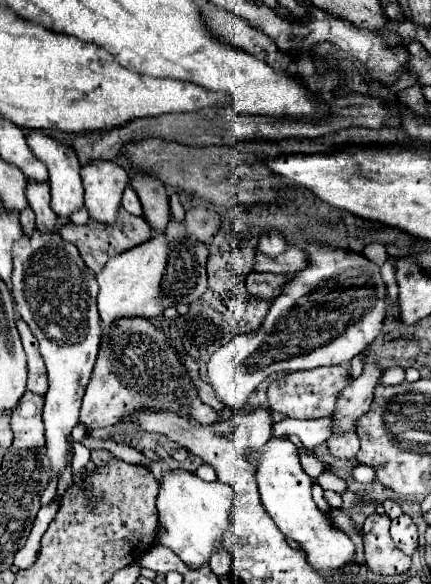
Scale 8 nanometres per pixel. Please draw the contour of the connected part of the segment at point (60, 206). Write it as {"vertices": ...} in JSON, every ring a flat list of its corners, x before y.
{"vertices":[[32,131,26,135,26,139,28,139,28,147,32,149,32,153,40,161,44,161,48,167,50,189,52,189,52,211,58,217,68,219,74,211,78,211,84,205,84,187,82,187,82,179,80,179,80,163,78,163,76,151,70,145,66,145,42,131]]}

